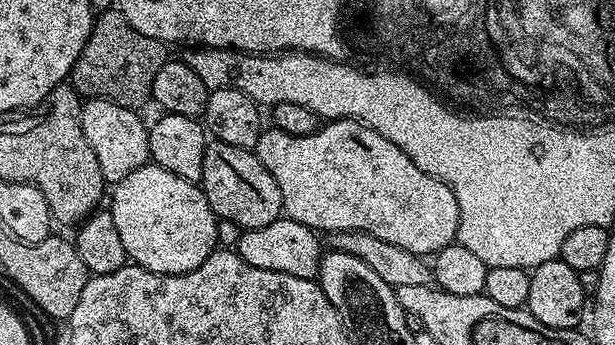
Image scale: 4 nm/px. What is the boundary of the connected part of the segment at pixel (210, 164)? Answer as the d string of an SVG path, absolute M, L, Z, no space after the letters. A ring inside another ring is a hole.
M209 140L202 155L202 175L198 182L217 218L238 223L241 230L261 229L280 220L284 213L282 191L274 183L274 175L262 167L255 152L242 147L230 147L230 143Z

